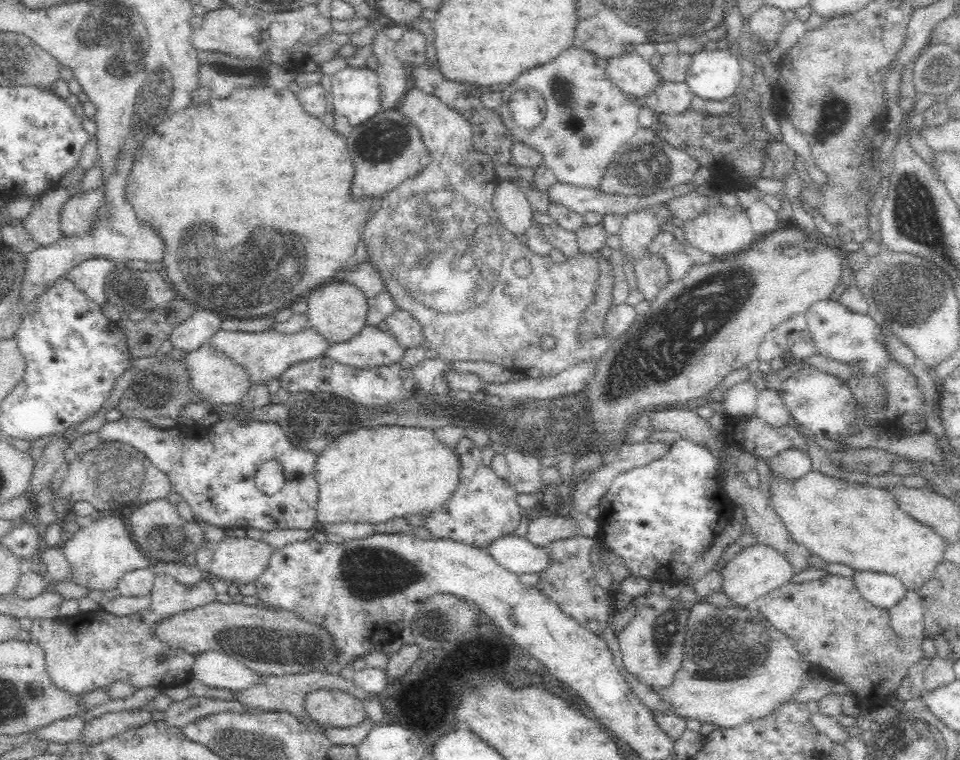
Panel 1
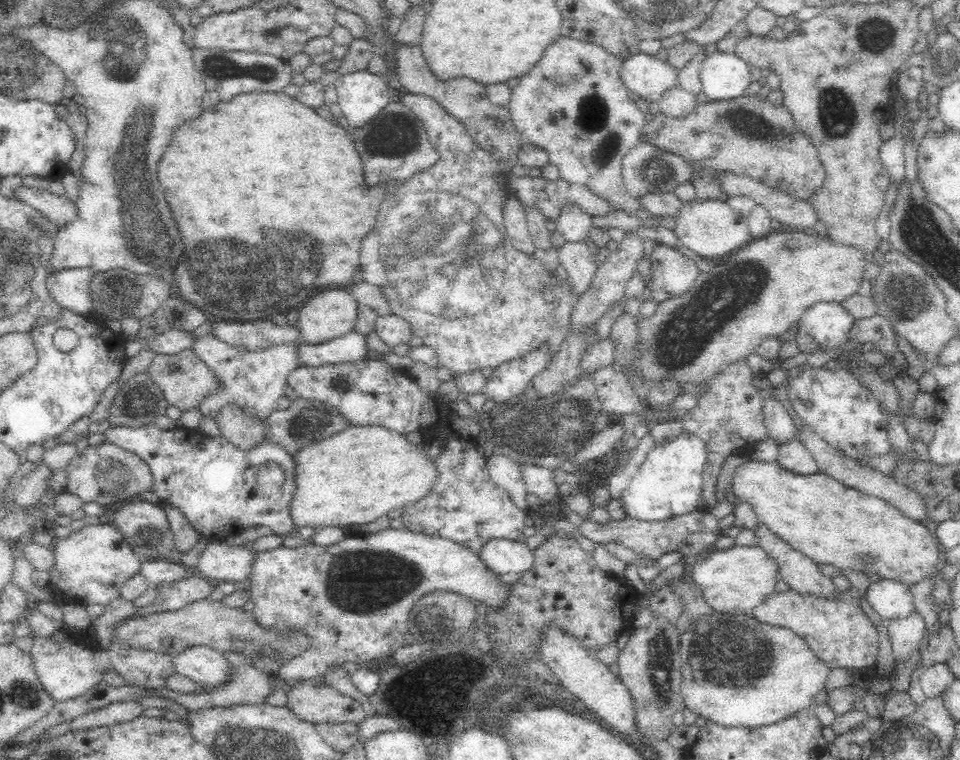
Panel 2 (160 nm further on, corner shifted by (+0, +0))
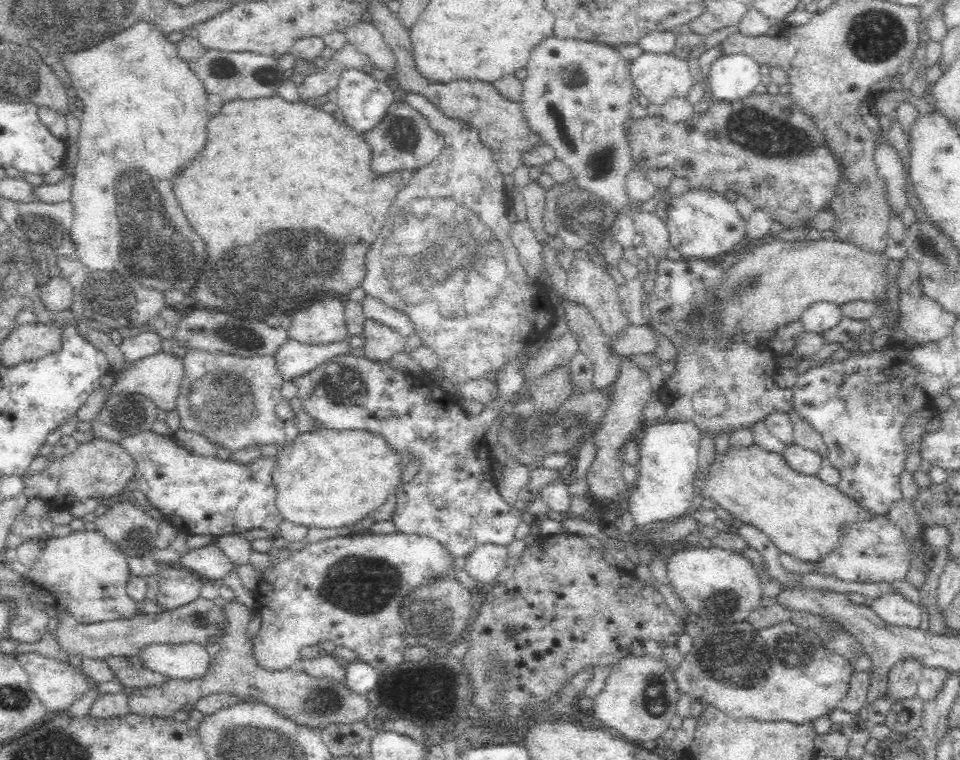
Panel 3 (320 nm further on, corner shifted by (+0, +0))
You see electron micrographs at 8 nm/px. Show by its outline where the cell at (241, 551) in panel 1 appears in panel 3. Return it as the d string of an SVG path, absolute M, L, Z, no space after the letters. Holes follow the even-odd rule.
M210 542L206 546L188 550L178 564L209 581L221 582L225 576L236 572L238 566L222 549L217 542Z

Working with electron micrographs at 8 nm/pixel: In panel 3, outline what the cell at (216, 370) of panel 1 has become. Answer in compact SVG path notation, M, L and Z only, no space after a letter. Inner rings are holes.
M159 352L148 358L127 364L120 374L116 375L116 384L109 387L111 394L128 392L140 393L150 397L158 408L164 411L174 410L176 400L182 392L182 386L185 382L184 359L176 353Z

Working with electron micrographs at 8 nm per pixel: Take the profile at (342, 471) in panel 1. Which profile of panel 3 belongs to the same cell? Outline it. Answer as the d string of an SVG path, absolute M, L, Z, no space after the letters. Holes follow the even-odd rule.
M362 429L306 431L276 454L276 504L284 520L318 528L342 528L360 522L402 489L400 453L384 436Z

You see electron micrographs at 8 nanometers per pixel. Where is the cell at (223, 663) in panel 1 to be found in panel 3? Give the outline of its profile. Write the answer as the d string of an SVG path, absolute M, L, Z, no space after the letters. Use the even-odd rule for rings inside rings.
M195 643L149 645L140 652L140 656L144 658L146 668L172 679L202 678L212 666L212 658L206 647Z

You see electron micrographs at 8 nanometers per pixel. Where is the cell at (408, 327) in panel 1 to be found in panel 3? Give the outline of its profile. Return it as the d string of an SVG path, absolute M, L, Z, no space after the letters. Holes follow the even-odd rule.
M366 319L362 336L365 357L371 361L388 361L395 354L407 349L407 337L372 319Z

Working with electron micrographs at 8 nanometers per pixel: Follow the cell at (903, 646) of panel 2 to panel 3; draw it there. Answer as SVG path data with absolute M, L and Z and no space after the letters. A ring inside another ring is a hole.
M904 657L890 668L887 690L895 701L915 696L923 667L918 659Z

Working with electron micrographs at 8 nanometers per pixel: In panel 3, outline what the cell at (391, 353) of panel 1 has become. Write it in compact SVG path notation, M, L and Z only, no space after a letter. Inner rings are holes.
M288 339L275 352L278 372L283 374L284 381L293 381L298 376L314 370L328 360L345 357L352 350L348 339L331 342L330 344L302 344Z

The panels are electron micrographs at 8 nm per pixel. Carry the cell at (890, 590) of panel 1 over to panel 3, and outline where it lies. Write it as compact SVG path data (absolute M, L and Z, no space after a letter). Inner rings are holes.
M886 592L869 600L868 605L875 614L886 623L901 627L919 628L922 610L914 602L910 602L902 594L897 592Z

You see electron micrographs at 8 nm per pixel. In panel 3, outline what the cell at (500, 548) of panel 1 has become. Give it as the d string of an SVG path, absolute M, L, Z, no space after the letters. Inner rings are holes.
M492 543L478 545L463 559L464 570L481 586L492 583L505 570L512 571L513 568L509 568L508 564L510 564L508 545Z

